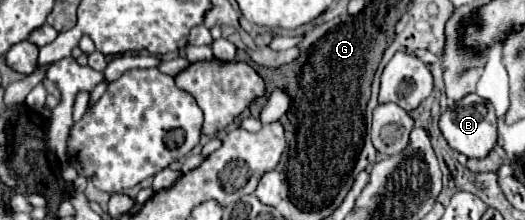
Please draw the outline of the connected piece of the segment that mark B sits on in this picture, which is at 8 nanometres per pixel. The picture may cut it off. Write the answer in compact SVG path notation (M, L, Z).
M470 93L466 95L464 99L452 103L442 115L440 115L440 121L438 121L438 127L444 135L444 139L448 141L448 145L458 151L458 153L464 153L466 157L476 157L476 159L482 159L490 153L490 149L496 145L496 139L498 139L498 133L496 133L496 115L494 115L494 107L484 101L482 97Z

